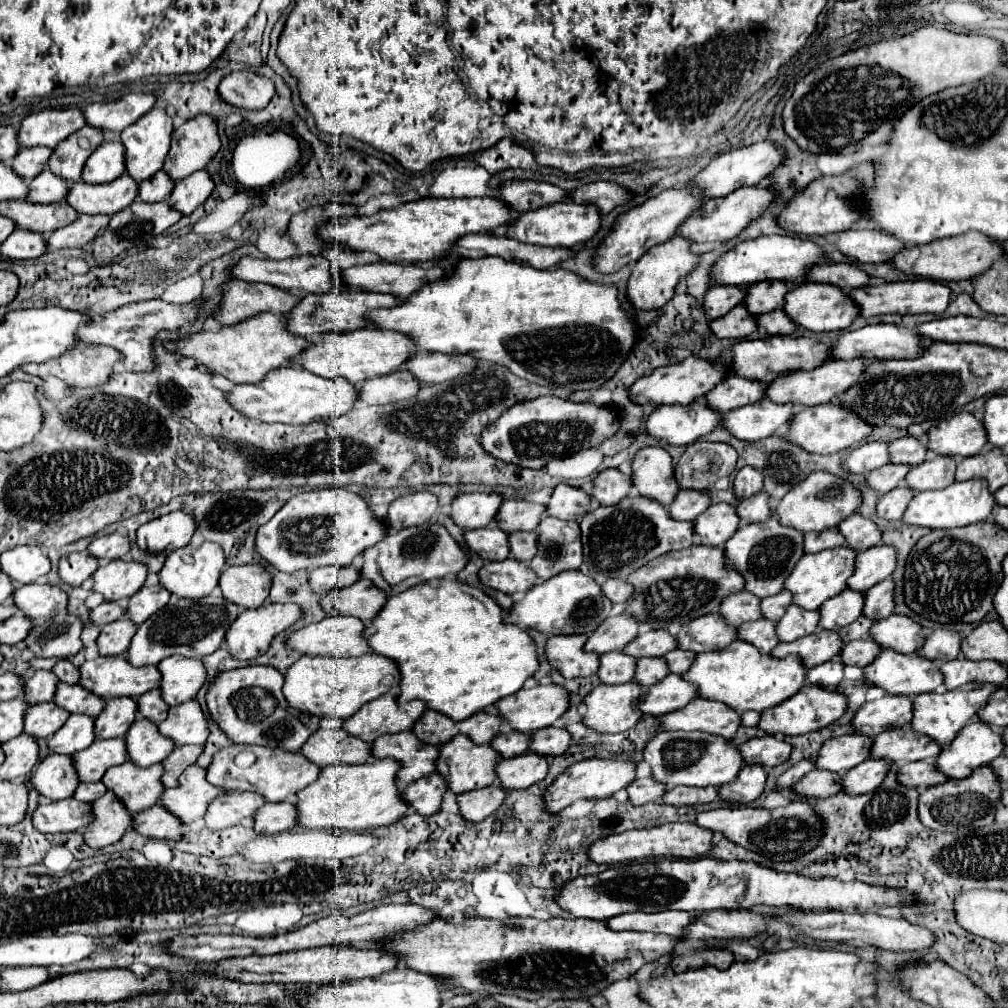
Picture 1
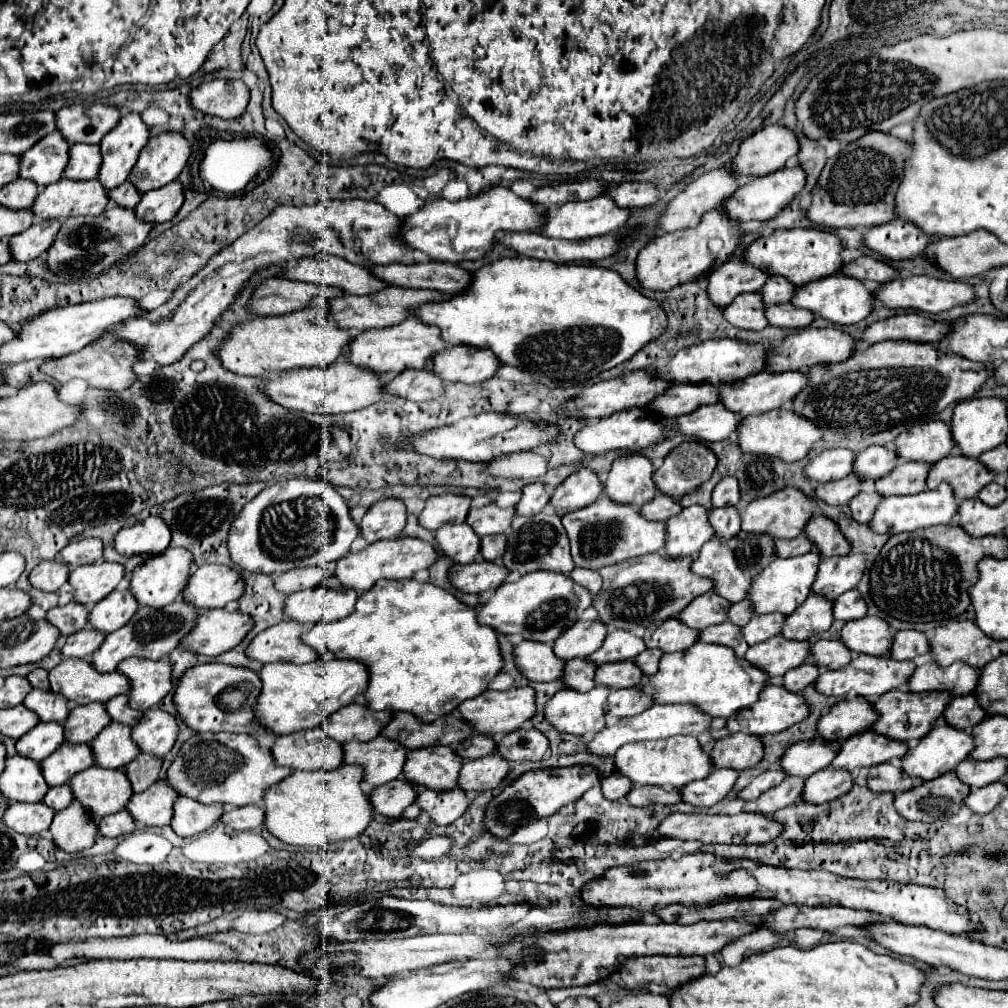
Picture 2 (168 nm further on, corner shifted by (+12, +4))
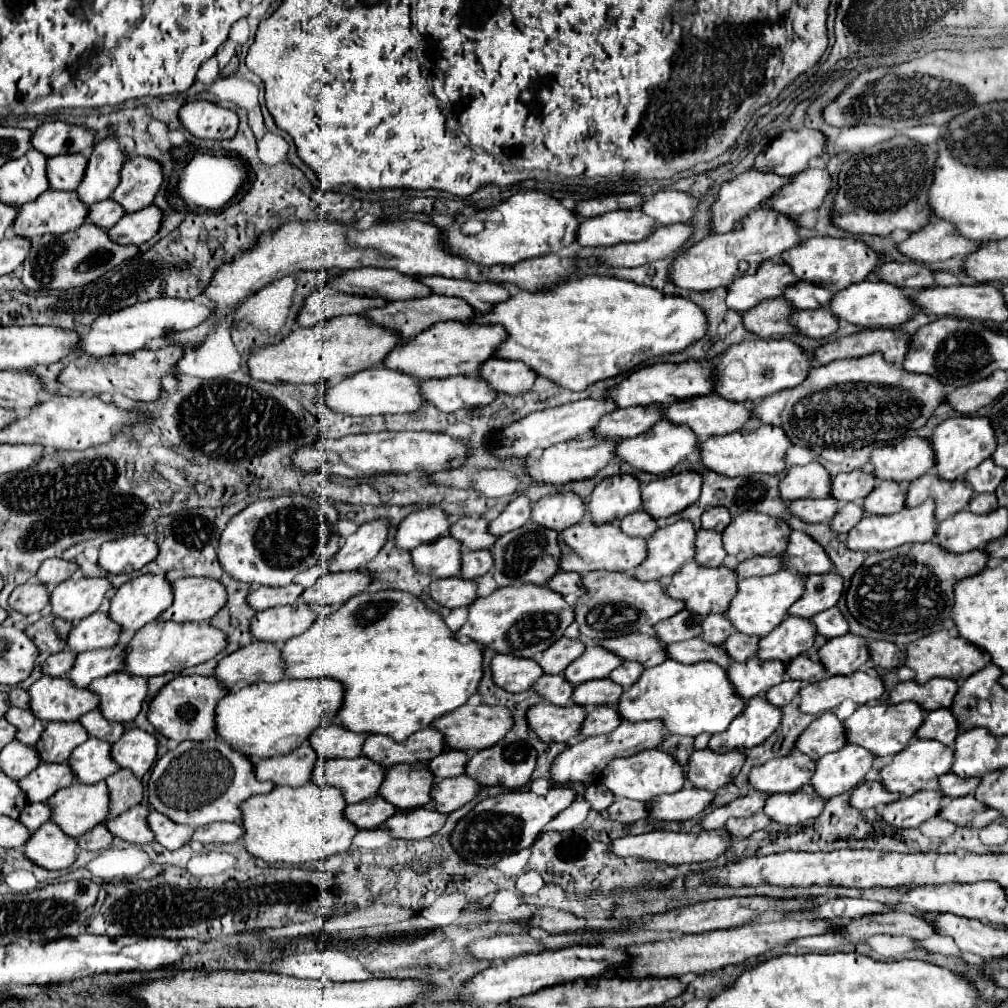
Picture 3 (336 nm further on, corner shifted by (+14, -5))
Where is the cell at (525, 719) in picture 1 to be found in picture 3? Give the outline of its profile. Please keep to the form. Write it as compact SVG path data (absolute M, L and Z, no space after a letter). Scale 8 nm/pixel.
M479 704L479 706L461 706L437 718L431 726L443 734L449 748L463 750L463 752L475 752L475 750L483 750L483 748L497 744L507 734L507 730L513 726L513 718L511 718L511 712L505 710L503 706Z

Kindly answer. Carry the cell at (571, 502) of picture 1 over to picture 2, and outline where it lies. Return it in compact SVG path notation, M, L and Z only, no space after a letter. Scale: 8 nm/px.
M529 483L523 487L523 499L517 503L517 515L537 515L551 501L543 483Z

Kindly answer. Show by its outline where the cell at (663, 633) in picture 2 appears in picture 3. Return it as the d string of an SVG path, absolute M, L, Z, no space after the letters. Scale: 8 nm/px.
M625 634L621 638L609 638L601 642L601 646L623 660L635 660L643 664L643 668L657 666L667 660L661 642L655 636L647 634Z

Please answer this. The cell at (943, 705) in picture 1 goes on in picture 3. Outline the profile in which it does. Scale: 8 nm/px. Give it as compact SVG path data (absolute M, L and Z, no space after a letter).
M877 702L859 706L847 720L843 720L843 728L845 728L845 740L849 744L863 746L875 756L895 756L909 744L909 740L915 738L915 732L921 726L921 722L923 722L923 710L913 702L901 702L901 704Z

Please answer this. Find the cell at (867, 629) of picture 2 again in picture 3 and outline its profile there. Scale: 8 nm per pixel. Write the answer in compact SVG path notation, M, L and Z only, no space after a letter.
M855 634L831 638L819 648L817 656L829 676L849 676L869 660L867 640Z

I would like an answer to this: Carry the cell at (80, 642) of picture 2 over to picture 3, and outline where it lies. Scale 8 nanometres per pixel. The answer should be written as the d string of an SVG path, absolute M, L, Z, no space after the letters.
M69 650L51 654L51 656L41 664L41 672L43 672L45 676L61 678L61 676L65 676L65 674L71 670L73 660L75 660L75 654L69 654Z

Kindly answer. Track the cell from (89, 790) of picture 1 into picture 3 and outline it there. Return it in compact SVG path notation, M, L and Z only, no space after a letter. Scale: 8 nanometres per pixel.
M27 804L25 810L21 812L19 820L27 830L35 832L41 824L45 824L49 820L49 816L51 816L51 808L47 804Z

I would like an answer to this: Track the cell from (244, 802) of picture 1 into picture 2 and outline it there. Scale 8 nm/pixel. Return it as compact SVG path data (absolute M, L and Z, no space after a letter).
M179 797L173 811L173 831L179 837L193 837L207 831L219 821L219 817L223 815L223 805L199 805L199 801Z

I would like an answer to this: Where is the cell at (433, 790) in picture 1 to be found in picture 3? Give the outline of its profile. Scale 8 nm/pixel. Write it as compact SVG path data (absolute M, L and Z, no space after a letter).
M373 796L373 798L367 798L365 802L345 806L343 814L353 826L357 826L359 830L365 830L365 828L381 826L389 816L395 814L395 808L389 802L385 802L381 796Z

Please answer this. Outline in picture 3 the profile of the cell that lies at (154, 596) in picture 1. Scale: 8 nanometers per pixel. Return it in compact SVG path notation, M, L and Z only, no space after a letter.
M95 612L89 618L81 620L71 628L67 634L67 646L71 652L81 654L85 650L99 650L99 648L111 648L121 630L115 622L109 620L105 612Z

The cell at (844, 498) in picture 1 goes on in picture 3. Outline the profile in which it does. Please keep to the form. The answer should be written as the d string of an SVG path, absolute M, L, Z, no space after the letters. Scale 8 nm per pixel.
M747 510L733 518L723 530L723 546L727 554L735 556L739 562L765 554L777 556L787 548L789 534L791 530L783 520Z

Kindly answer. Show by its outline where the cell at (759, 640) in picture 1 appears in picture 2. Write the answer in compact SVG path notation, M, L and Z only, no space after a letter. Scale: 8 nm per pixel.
M731 621L719 623L719 625L711 625L707 629L701 631L699 641L705 643L717 643L717 645L727 645L731 649L735 649L737 657L745 657L749 645L747 641L743 641L743 637L739 637L739 625L731 625Z

